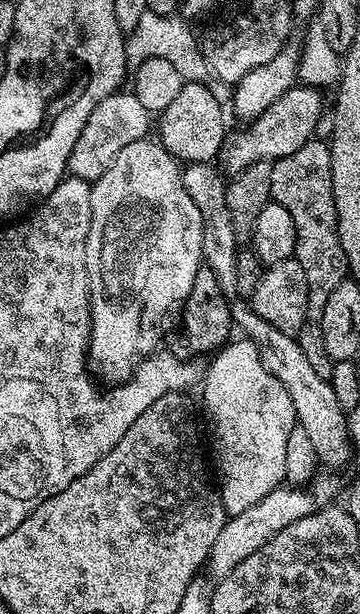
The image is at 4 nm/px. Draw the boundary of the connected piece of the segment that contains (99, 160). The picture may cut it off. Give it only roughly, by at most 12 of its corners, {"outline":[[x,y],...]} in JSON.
{"outline":[[133,91],[81,122],[69,172],[93,183],[128,143],[151,132]]}

